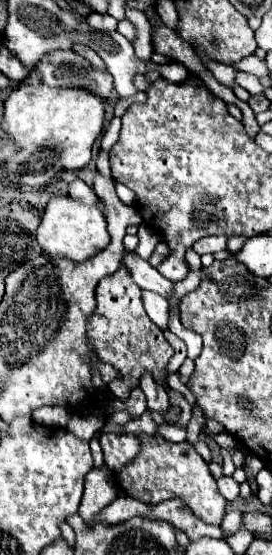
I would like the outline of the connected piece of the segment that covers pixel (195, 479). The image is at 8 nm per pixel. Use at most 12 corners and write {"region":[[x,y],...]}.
{"region":[[143,435],[117,485],[221,525],[227,499],[189,445]]}

